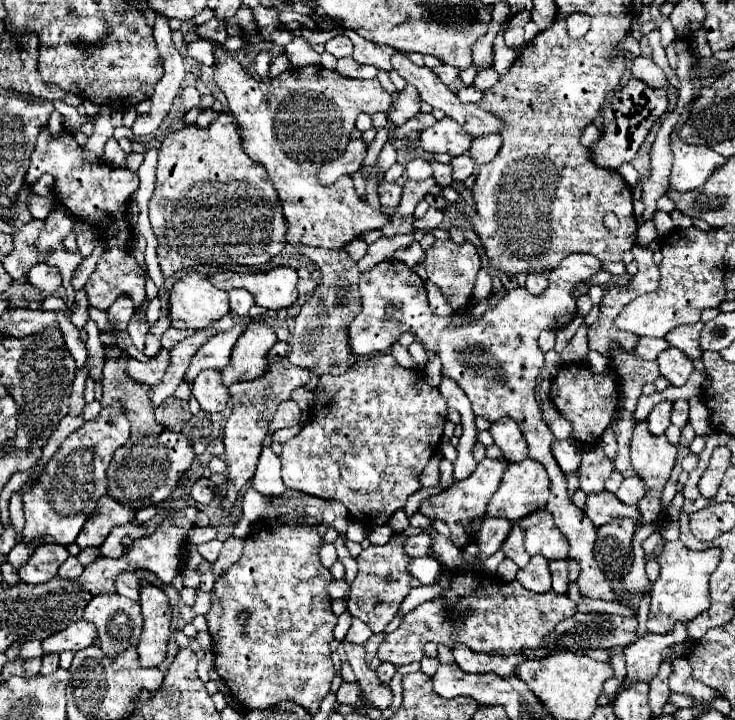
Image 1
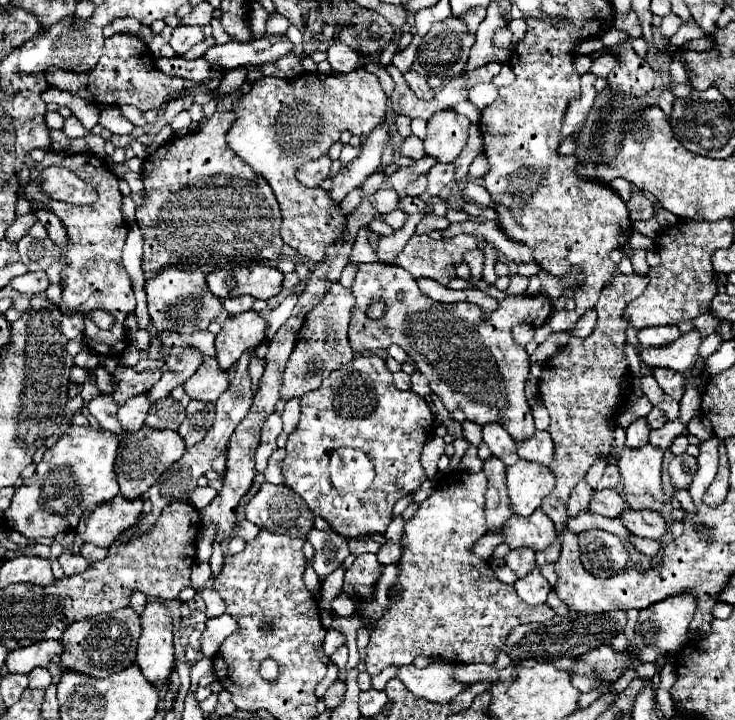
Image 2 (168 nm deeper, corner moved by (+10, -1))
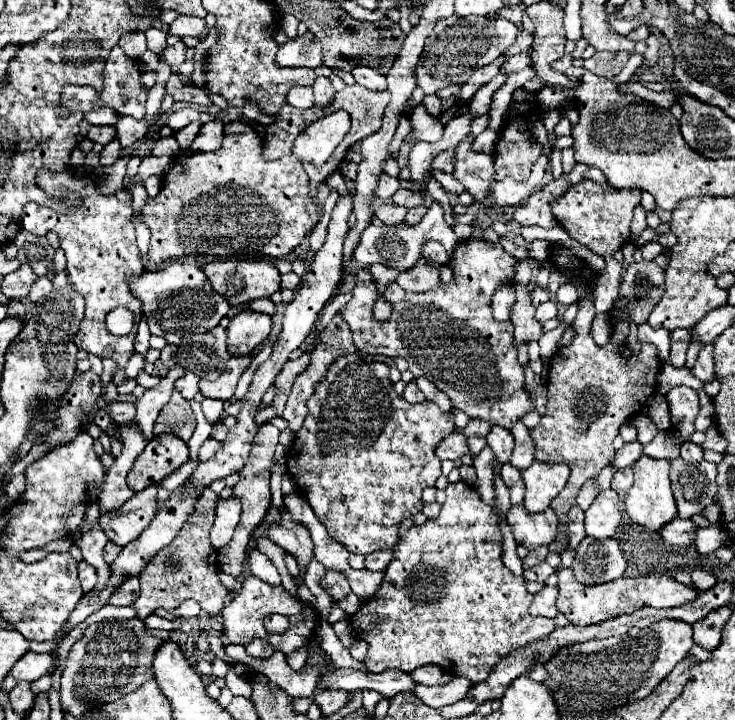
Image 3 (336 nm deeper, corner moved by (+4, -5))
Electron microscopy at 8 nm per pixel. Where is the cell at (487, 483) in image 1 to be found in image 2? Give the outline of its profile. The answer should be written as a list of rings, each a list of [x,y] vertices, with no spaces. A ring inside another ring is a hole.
[[[456,471],[448,475],[436,491],[420,503],[416,515],[404,525],[402,547],[404,555],[400,565],[396,587],[402,589],[398,601],[390,601],[390,611],[374,625],[370,633],[370,643],[366,647],[366,671],[378,675],[388,665],[410,665],[416,655],[440,657],[452,663],[486,663],[492,665],[496,655],[502,651],[508,633],[524,623],[544,623],[556,613],[544,605],[526,605],[512,585],[506,585],[496,579],[488,561],[478,559],[470,553],[472,543],[486,533],[486,519],[482,513],[486,491],[486,475],[482,471],[468,473]]]

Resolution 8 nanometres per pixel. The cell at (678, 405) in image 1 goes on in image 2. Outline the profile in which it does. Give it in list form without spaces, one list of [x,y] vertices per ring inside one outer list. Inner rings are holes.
[[[654,407],[654,409],[648,413],[648,421],[650,421],[650,427],[652,427],[652,429],[660,429],[662,425],[666,425],[666,423],[668,423],[666,413],[664,413],[664,411],[660,411],[658,407]]]

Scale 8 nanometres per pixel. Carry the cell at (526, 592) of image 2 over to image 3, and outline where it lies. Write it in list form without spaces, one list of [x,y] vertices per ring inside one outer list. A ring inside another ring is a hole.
[[[546,585],[540,593],[534,595],[534,601],[530,605],[530,615],[532,617],[550,617],[550,619],[554,619],[558,615],[556,595],[558,595],[558,589]]]

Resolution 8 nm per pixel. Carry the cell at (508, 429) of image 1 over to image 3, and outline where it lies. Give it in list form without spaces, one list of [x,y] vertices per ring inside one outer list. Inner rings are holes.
[[[494,425],[486,439],[488,439],[488,447],[494,451],[496,459],[506,463],[508,457],[512,455],[512,449],[514,449],[514,439],[512,439],[510,431],[500,427],[500,425]]]

